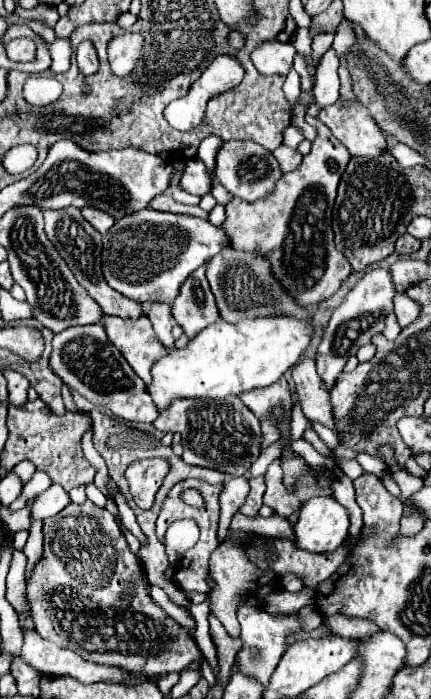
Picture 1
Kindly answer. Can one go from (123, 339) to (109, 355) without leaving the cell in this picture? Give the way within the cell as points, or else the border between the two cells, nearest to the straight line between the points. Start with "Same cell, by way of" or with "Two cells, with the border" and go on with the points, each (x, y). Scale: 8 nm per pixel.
Two cells, with the border (102, 323), (110, 341), (121, 351), (125, 360), (133, 368), (134, 373), (146, 385)

